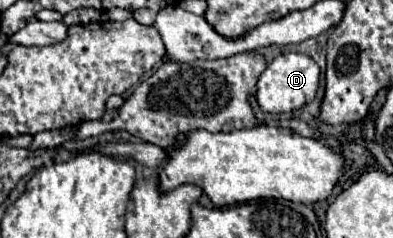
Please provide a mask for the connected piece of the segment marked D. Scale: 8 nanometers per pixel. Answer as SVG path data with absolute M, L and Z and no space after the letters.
M281 53L277 59L269 63L263 75L257 81L257 103L267 113L287 113L305 107L311 103L319 89L319 65L303 53Z

